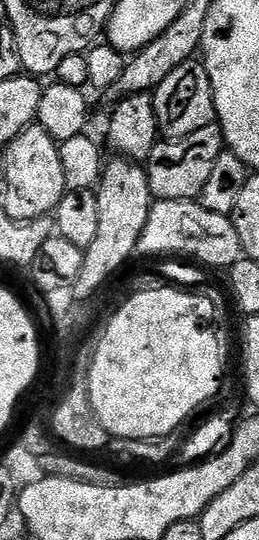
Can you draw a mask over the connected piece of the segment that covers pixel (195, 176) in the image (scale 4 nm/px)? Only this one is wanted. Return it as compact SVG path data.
M217 121L206 124L206 128L198 128L198 132L190 132L190 136L157 141L146 160L153 199L187 202L199 199L210 180L218 156L225 153L225 150L224 133Z

